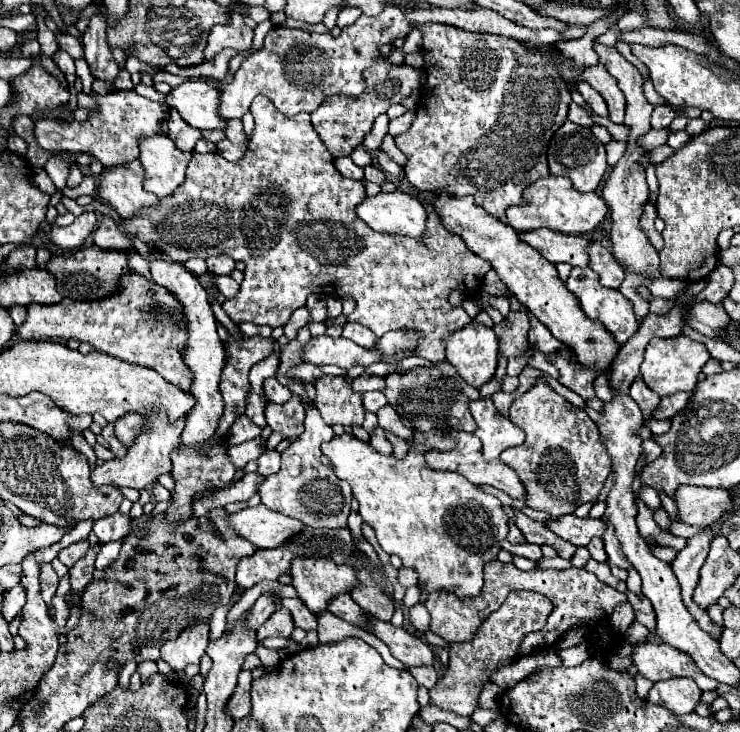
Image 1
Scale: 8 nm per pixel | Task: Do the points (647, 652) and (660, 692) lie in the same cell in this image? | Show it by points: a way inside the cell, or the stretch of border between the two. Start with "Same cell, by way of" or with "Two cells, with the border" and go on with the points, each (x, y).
Two cells, with the border (655, 683), (662, 680), (670, 680), (670, 678), (690, 677), (697, 682), (697, 685), (703, 691)

